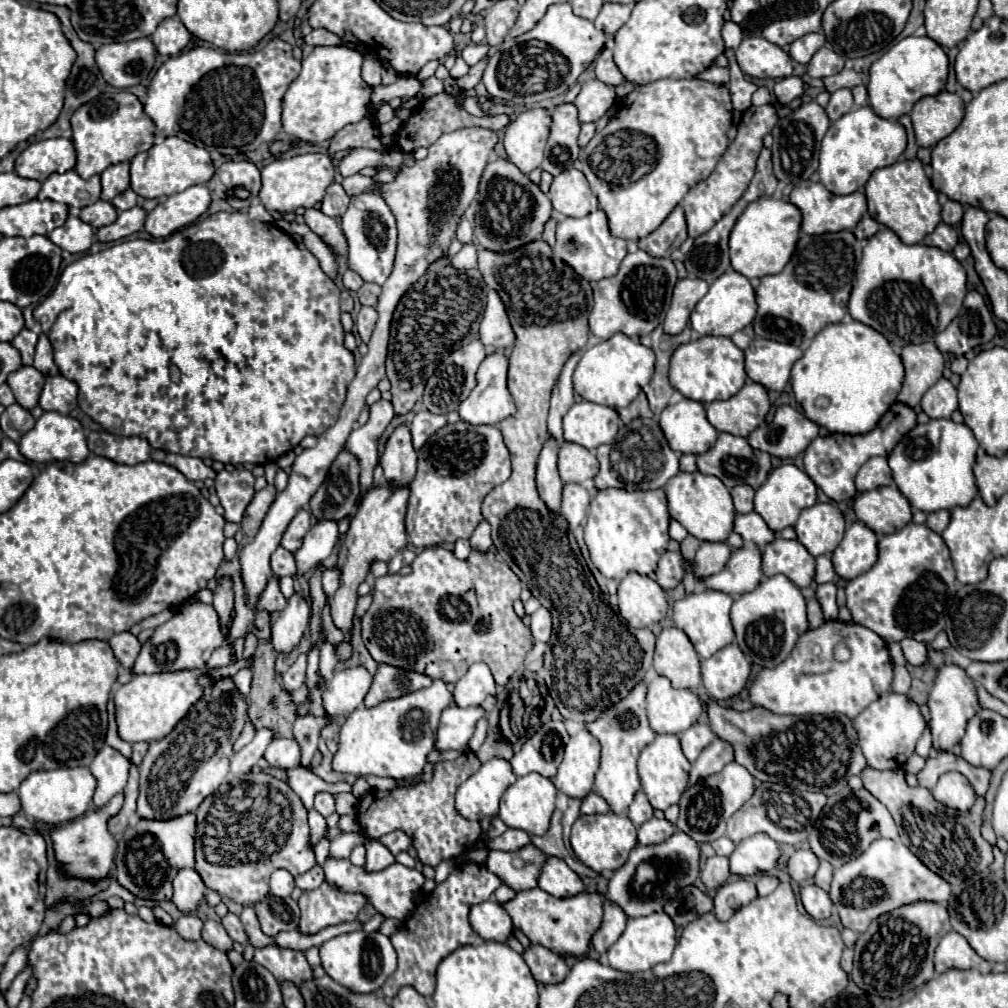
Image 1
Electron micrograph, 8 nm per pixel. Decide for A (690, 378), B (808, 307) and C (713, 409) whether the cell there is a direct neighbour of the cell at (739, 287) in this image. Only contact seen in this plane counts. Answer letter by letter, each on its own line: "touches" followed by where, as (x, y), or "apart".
A: touches (713, 335)
B: touches (756, 305)
C: apart

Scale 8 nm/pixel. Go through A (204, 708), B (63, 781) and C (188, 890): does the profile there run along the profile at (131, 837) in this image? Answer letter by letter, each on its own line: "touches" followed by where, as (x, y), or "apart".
A: touches (166, 818)
B: apart
C: touches (174, 876)

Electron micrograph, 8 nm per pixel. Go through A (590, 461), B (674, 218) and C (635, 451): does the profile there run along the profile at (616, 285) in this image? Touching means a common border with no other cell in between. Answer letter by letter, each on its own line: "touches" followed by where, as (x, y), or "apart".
A: apart
B: touches (651, 254)
C: apart

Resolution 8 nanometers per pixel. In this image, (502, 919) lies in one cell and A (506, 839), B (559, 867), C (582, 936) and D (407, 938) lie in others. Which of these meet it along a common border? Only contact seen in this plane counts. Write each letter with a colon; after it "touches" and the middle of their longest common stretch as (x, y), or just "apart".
A: apart
B: apart
C: touches (508, 915)
D: touches (469, 921)

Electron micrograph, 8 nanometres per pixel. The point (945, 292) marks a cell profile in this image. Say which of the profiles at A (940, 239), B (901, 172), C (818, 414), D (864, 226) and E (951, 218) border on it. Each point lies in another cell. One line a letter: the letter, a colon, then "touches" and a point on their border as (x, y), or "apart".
A: touches (937, 247)
B: touches (899, 237)
C: touches (876, 331)
D: touches (874, 234)
E: apart

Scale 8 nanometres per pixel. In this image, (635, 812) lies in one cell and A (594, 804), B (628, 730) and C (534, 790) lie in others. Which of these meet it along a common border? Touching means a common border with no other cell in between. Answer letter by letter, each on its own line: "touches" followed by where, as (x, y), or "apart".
A: apart
B: touches (632, 801)
C: apart

